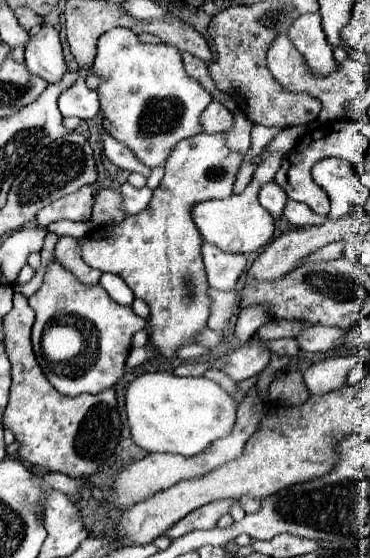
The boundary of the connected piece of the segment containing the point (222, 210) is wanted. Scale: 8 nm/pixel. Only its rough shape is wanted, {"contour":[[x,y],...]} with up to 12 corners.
{"contour":[[264,182],[192,208],[204,240],[252,254],[274,234],[258,202]]}

